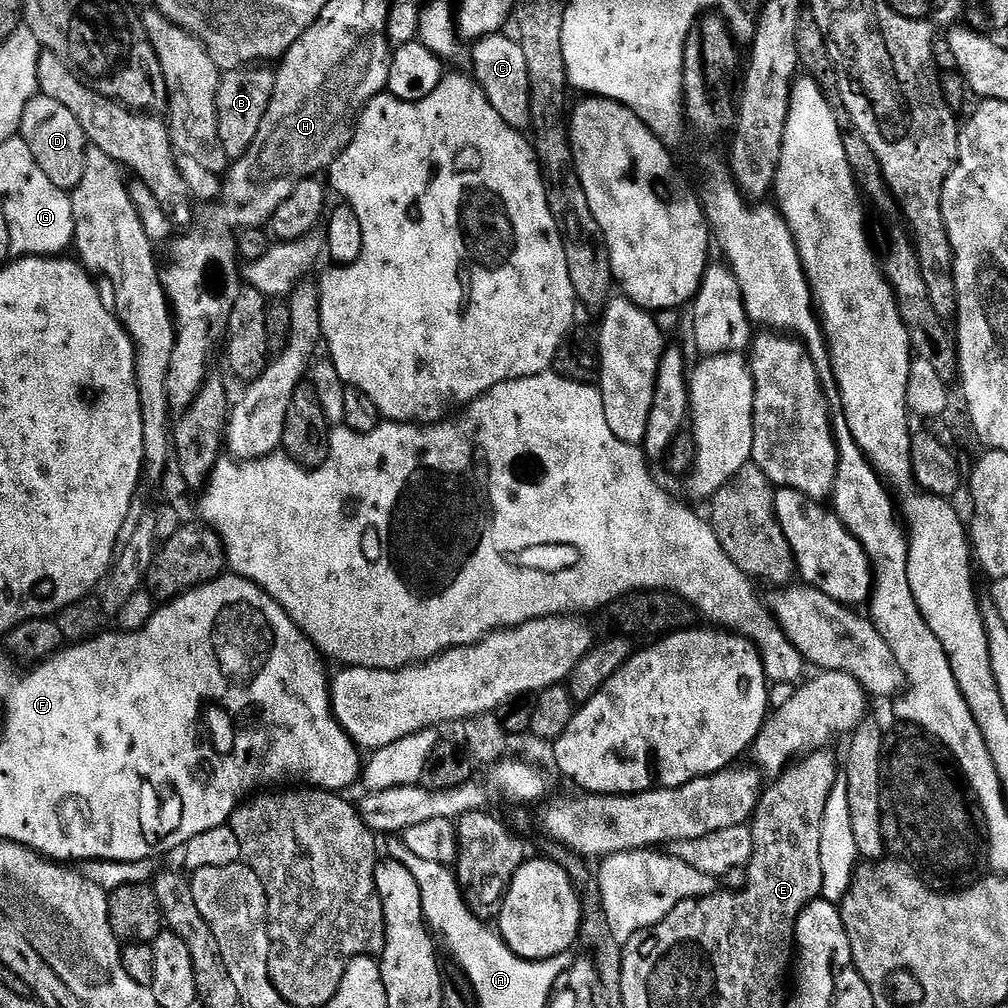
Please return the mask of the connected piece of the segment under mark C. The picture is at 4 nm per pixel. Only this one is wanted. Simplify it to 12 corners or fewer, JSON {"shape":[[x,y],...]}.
{"shape":[[519,39],[471,45],[470,72],[512,128],[532,123],[526,54]]}

